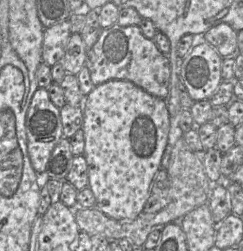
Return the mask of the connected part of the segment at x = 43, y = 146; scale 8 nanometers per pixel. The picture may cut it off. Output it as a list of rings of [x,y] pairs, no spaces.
[[[38,88],[26,116],[27,151],[37,174],[45,173],[51,153],[62,137],[60,109],[51,102],[46,88]]]

